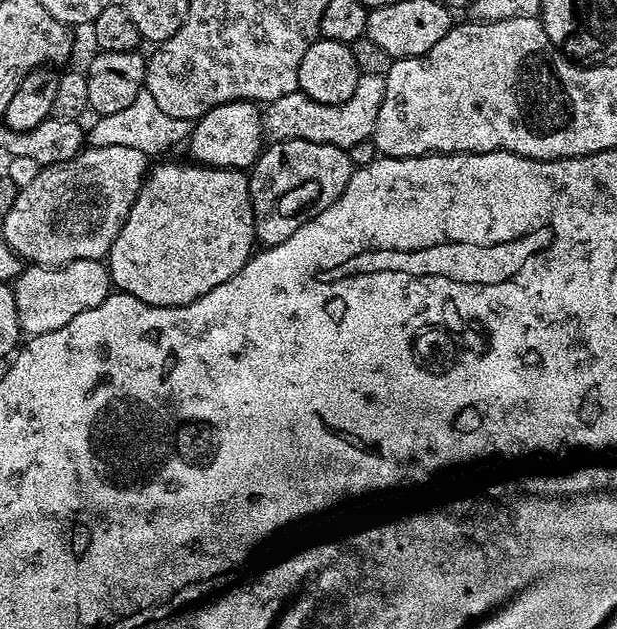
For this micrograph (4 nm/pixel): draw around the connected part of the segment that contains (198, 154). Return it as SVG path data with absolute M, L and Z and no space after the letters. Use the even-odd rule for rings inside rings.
M236 99L223 105L215 105L192 124L187 148L194 160L205 165L249 169L257 162L263 150L263 111L256 102Z

